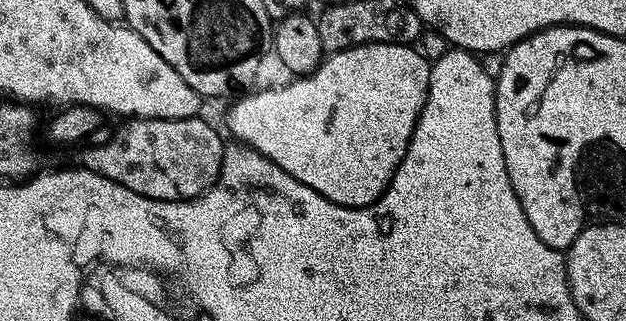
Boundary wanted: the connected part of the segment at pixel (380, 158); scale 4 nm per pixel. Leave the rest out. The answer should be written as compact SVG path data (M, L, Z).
M375 43L372 45L354 45L350 49L345 49L339 53L329 54L316 66L311 73L295 76L290 79L287 85L274 85L271 89L262 89L259 93L250 93L247 97L242 97L226 113L226 125L230 128L230 133L234 136L235 142L249 145L250 148L258 150L276 167L288 171L292 179L312 187L324 199L328 199L337 205L347 205L353 209L365 209L367 205L373 205L376 201L381 201L382 194L390 186L391 179L394 178L395 171L400 167L400 163L406 154L408 143L414 134L414 124L418 122L418 116L422 110L422 105L426 101L426 88L430 82L431 62L425 61L420 54L414 50L415 46L410 43Z

